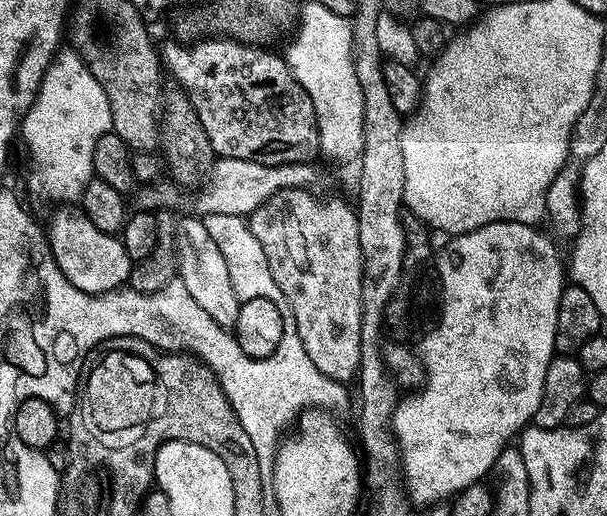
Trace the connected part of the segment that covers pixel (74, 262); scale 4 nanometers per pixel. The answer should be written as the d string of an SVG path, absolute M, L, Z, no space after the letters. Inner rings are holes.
M62 209L48 229L48 250L54 256L60 273L76 289L89 295L104 295L125 288L130 282L132 260L118 235L100 233L88 217L74 209Z

